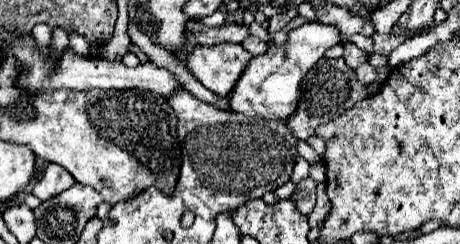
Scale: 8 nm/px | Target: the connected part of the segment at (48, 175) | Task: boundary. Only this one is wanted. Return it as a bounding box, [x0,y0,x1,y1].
[33,164,75,200]

